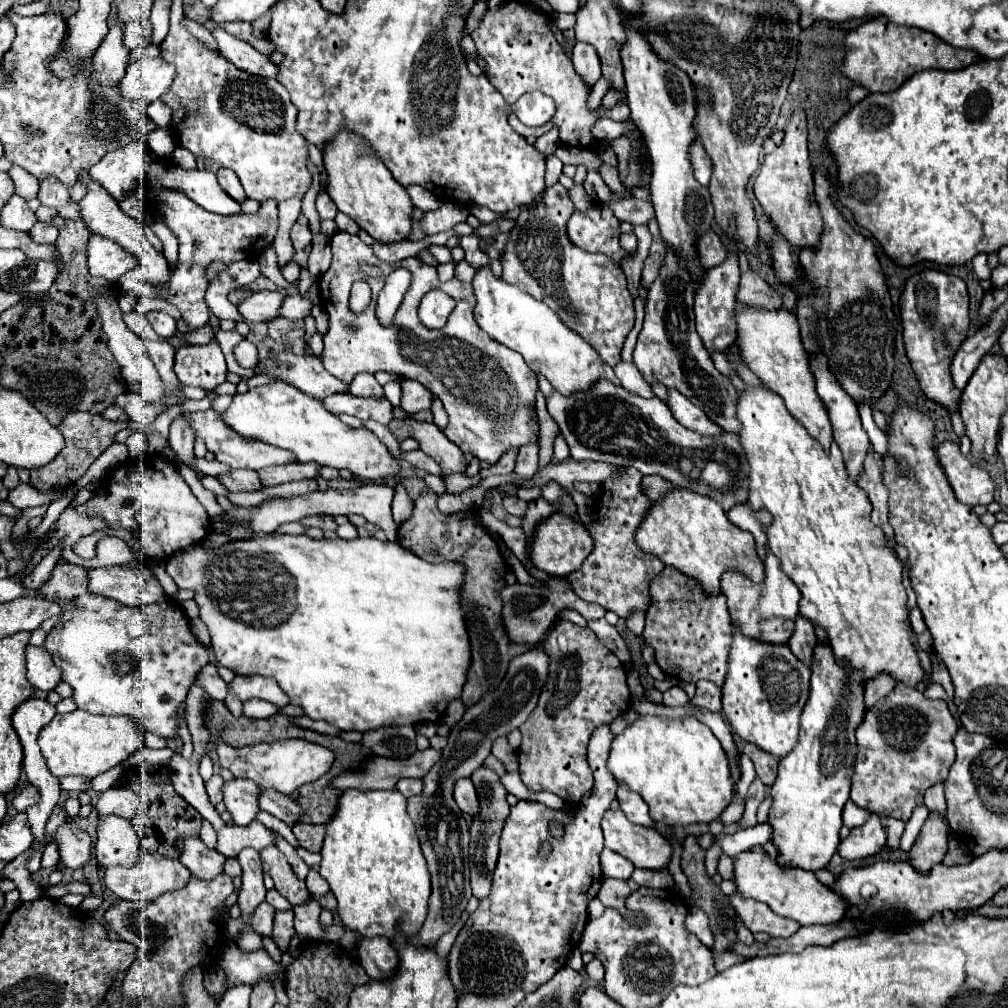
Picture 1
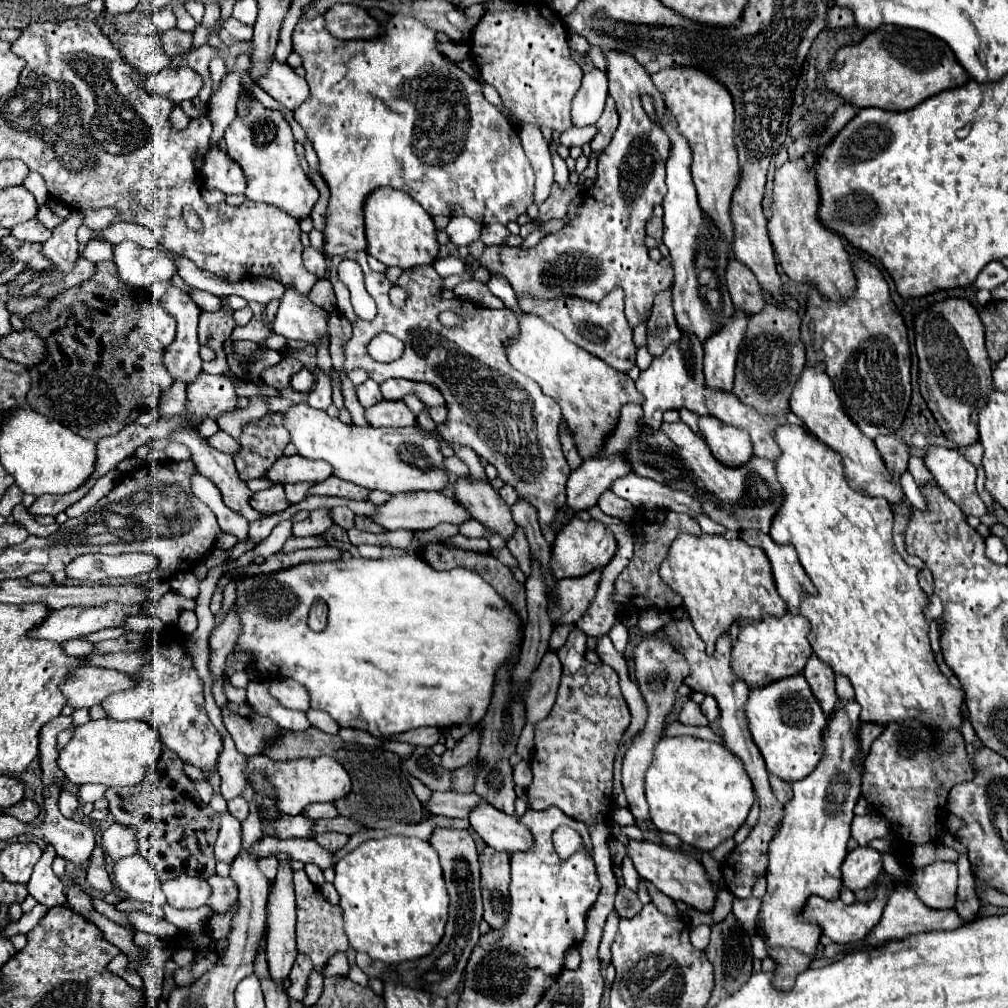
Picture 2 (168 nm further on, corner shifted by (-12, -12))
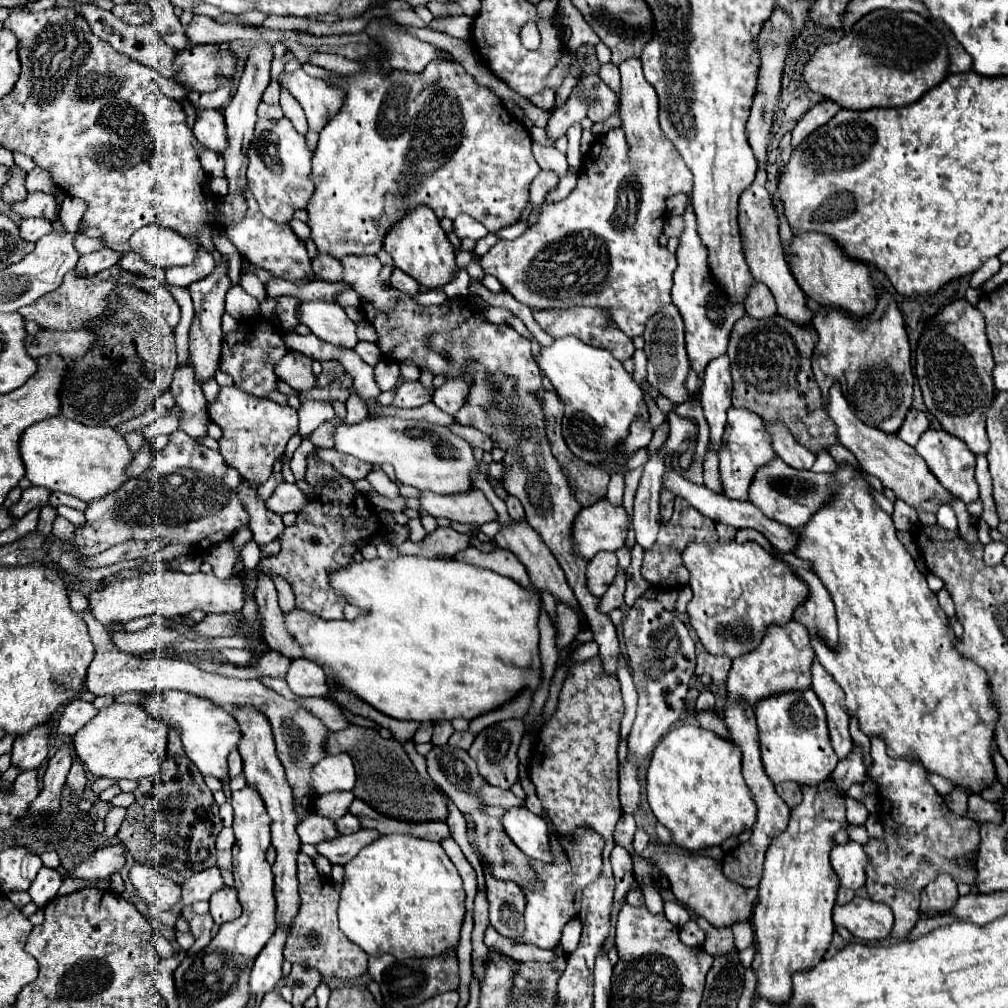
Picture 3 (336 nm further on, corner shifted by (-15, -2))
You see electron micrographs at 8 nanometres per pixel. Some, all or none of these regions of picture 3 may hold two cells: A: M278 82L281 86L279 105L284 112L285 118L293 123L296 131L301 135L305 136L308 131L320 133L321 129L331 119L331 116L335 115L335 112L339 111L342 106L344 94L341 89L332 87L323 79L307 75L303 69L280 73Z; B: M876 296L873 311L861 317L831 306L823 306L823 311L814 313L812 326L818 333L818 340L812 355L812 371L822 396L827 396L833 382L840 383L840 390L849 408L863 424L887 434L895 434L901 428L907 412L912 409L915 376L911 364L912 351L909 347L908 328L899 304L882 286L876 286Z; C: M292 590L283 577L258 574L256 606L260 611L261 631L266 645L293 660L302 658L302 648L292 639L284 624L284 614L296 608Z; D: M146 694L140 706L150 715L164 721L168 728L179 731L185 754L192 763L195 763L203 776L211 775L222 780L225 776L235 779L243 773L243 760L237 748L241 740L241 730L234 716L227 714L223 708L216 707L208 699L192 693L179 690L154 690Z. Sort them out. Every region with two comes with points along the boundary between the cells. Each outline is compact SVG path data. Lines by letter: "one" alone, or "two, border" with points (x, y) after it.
A: two, border (281, 87), (301, 107), (309, 130)
B: one
C: two, border (272, 577), (271, 580), (277, 592), (276, 600), (279, 608), (284, 613)
D: two, border (236, 747), (227, 756), (228, 775)

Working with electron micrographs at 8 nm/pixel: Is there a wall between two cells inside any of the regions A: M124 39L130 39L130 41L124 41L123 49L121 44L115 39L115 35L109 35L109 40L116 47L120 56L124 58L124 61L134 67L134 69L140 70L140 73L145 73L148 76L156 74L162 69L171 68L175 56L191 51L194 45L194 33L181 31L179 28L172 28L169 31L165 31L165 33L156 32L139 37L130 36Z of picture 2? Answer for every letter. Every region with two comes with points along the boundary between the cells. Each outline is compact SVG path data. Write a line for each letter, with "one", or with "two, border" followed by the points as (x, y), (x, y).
A: two, border (161, 33), (161, 47), (168, 54), (174, 56)

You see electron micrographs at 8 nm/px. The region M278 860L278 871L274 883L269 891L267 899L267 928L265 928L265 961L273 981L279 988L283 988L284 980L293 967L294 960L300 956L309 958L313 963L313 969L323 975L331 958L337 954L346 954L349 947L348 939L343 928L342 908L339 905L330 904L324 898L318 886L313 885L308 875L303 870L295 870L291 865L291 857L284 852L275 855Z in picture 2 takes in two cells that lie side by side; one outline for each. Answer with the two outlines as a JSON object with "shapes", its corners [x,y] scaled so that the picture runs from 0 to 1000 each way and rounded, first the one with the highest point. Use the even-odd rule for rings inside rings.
{"shapes":[[[[282,845],[273,848],[276,853],[276,864],[265,892],[265,921],[263,921],[263,953],[271,973],[277,980],[281,980],[282,972],[291,959],[292,952],[298,949],[295,942],[295,903],[293,896],[293,879],[291,863],[288,858],[289,850]]],[[[291,863],[291,876],[295,903],[295,942],[298,948],[310,953],[311,961],[320,967],[323,956],[328,950],[332,950],[334,946],[343,946],[345,943],[346,935],[341,926],[339,901],[327,897],[315,879],[308,875],[301,863]]]]}

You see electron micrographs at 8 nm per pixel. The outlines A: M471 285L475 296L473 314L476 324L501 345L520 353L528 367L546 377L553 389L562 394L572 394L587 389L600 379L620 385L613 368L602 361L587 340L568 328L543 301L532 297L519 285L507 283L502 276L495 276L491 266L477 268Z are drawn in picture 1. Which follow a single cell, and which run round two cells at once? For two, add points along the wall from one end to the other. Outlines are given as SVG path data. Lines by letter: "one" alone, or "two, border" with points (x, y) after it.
A: one

